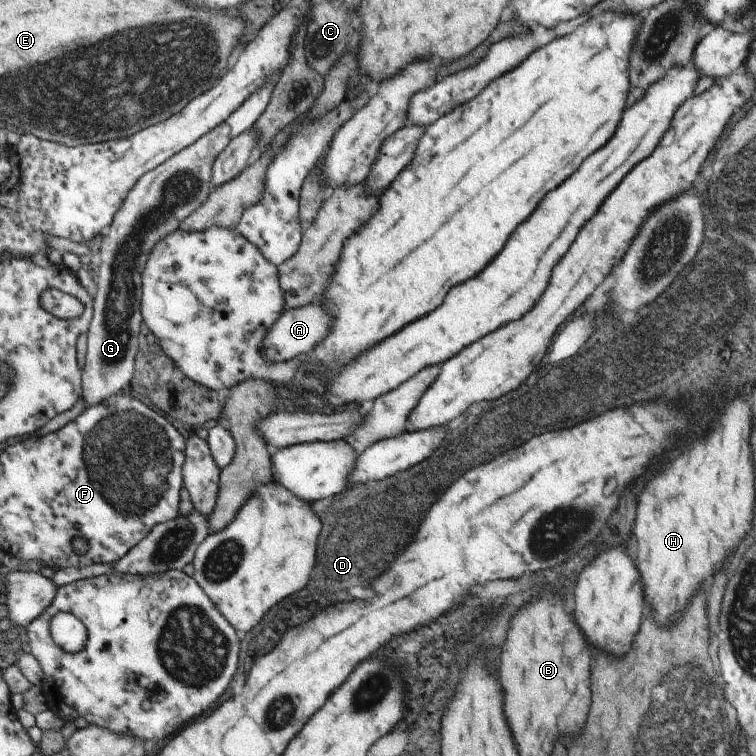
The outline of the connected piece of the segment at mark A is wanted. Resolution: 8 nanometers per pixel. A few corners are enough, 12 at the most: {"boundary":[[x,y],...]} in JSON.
{"boundary":[[317,302],[287,309],[262,342],[269,362],[307,354],[329,334]]}

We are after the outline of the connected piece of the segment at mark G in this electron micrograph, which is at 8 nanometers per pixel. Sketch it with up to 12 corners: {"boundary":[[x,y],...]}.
{"boundary":[[277,77],[139,177],[102,233],[85,408],[131,380],[147,255],[214,189]]}

